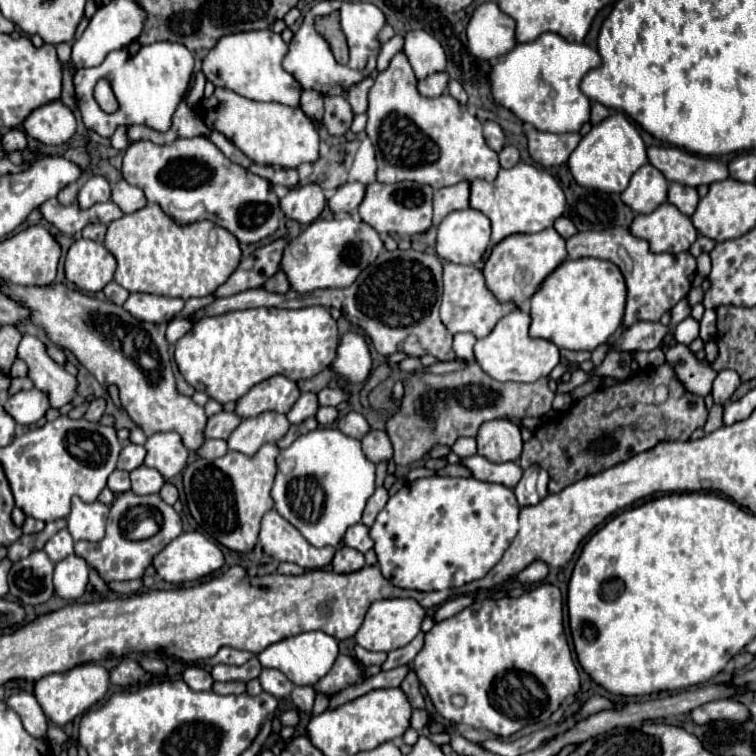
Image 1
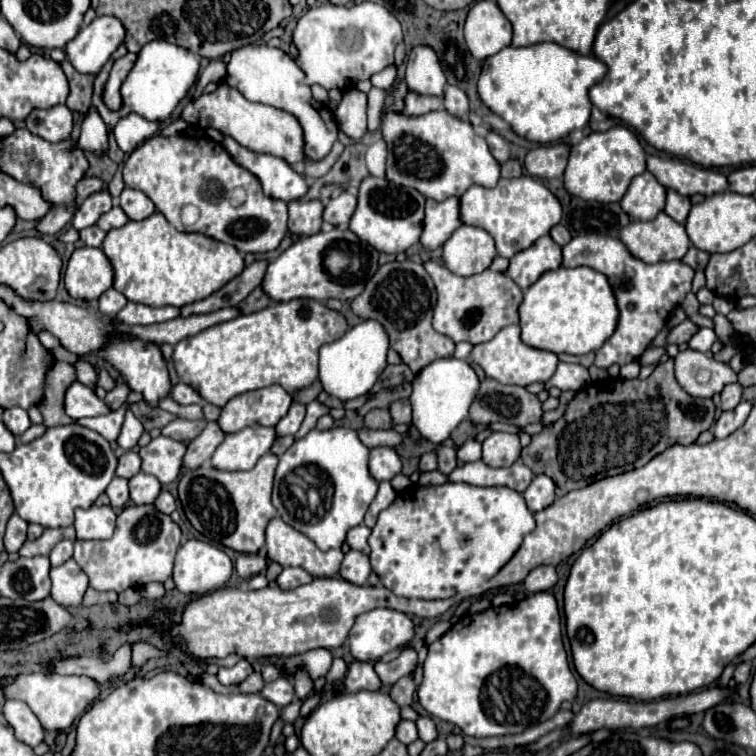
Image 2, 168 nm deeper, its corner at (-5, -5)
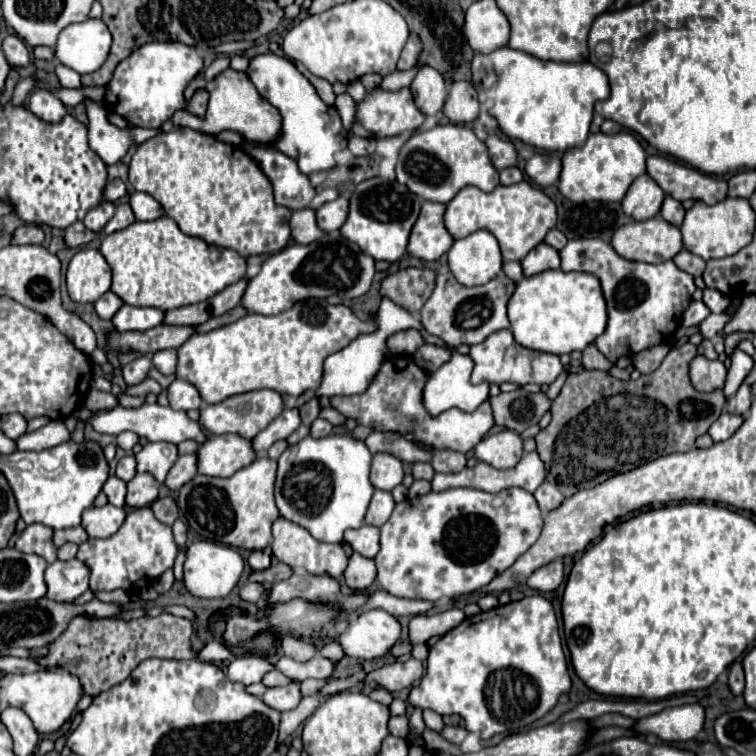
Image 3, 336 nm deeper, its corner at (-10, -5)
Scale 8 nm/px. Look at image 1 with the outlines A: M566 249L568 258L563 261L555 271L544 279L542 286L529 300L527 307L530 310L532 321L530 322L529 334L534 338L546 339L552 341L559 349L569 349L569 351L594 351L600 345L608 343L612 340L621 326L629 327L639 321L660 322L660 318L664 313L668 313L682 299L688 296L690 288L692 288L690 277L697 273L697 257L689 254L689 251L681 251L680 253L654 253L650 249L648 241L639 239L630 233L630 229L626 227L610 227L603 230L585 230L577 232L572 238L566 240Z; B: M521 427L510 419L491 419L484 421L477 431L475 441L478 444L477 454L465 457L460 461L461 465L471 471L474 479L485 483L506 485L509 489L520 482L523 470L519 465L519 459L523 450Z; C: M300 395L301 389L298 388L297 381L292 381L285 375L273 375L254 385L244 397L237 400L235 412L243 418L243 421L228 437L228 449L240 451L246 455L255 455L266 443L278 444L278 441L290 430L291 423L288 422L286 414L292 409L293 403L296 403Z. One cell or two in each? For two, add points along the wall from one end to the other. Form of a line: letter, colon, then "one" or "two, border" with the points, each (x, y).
A: two, border (568, 258), (575, 259), (594, 256), (610, 260), (619, 269), (626, 287), (622, 325)
B: two, border (476, 454), (481, 454), (493, 462), (518, 462)
C: two, border (285, 414), (275, 410), (265, 410), (255, 416), (243, 419)

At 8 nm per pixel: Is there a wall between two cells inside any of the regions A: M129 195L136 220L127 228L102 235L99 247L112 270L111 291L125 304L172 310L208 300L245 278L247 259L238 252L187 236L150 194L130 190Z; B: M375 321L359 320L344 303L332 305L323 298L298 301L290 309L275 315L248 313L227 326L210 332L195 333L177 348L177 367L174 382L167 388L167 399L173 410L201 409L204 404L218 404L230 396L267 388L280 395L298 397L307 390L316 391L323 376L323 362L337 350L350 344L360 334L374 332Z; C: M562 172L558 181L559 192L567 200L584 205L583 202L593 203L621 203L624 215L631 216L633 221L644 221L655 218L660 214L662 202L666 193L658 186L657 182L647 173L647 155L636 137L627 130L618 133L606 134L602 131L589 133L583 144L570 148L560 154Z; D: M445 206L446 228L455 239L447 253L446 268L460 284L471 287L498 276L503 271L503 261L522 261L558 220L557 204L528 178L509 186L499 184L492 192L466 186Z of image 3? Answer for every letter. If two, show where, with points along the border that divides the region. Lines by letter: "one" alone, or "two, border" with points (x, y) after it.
A: two, border (164, 215), (150, 220), (136, 220)
B: two, border (177, 378), (180, 377), (188, 381), (197, 390), (204, 403)
C: two, border (646, 173), (644, 172), (639, 175), (629, 185), (621, 202)
D: two, border (455, 239), (477, 229), (486, 229), (497, 241), (503, 260)

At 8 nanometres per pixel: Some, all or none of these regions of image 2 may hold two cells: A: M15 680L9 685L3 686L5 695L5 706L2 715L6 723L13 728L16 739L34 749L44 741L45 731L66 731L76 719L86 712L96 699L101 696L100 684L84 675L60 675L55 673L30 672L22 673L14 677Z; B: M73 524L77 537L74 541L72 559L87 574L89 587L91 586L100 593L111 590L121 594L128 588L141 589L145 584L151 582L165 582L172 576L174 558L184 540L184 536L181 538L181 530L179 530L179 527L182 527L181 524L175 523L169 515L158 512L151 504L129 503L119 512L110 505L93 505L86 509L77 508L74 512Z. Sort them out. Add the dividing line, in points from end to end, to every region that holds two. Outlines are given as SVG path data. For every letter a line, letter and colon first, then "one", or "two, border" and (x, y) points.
A: two, border (7, 700), (12, 698), (22, 701), (32, 711), (45, 730)
B: two, border (117, 512), (113, 533), (107, 538), (76, 539)

